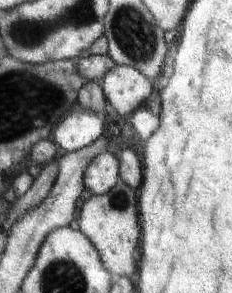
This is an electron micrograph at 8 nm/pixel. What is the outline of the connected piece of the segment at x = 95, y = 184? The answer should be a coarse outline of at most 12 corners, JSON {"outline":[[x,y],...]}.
{"outline":[[100,152],[84,171],[91,195],[116,188],[120,158]]}

